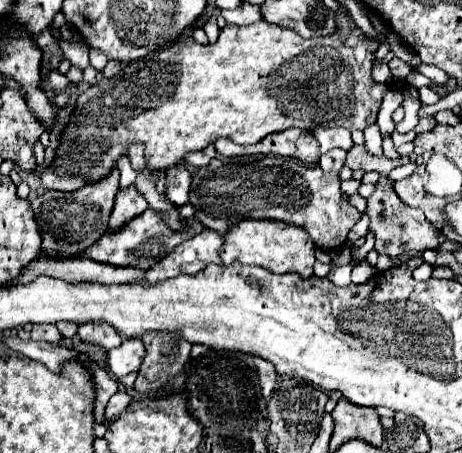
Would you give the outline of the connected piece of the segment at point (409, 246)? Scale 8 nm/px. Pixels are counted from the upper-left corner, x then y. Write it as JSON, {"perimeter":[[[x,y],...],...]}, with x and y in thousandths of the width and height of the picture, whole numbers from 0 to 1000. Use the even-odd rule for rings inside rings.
{"perimeter":[[[764,322],[755,336],[751,336],[747,364],[760,371],[762,377],[773,373],[788,375],[792,380],[807,377],[820,380],[820,397],[812,406],[812,424],[794,437],[794,459],[790,459],[790,472],[799,477],[799,512],[812,521],[812,552],[820,561],[838,561],[851,578],[851,587],[864,587],[864,565],[877,565],[881,556],[898,556],[898,561],[911,561],[920,552],[950,552],[950,530],[946,530],[946,508],[920,486],[920,472],[903,459],[890,459],[881,450],[872,450],[855,419],[851,419],[851,402],[842,397],[842,380],[859,366],[859,362],[881,362],[885,349],[872,344],[864,353],[842,353],[833,344],[803,344],[799,336],[786,336],[790,322]]]}

